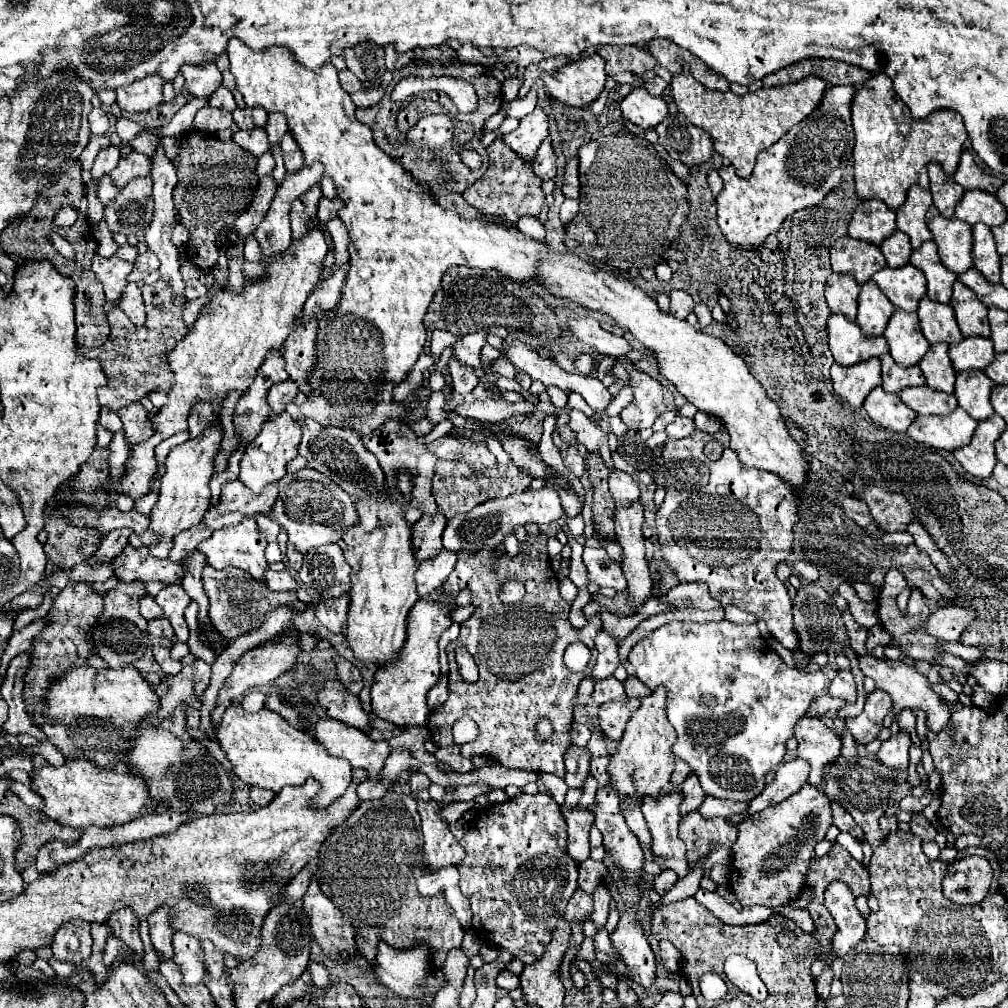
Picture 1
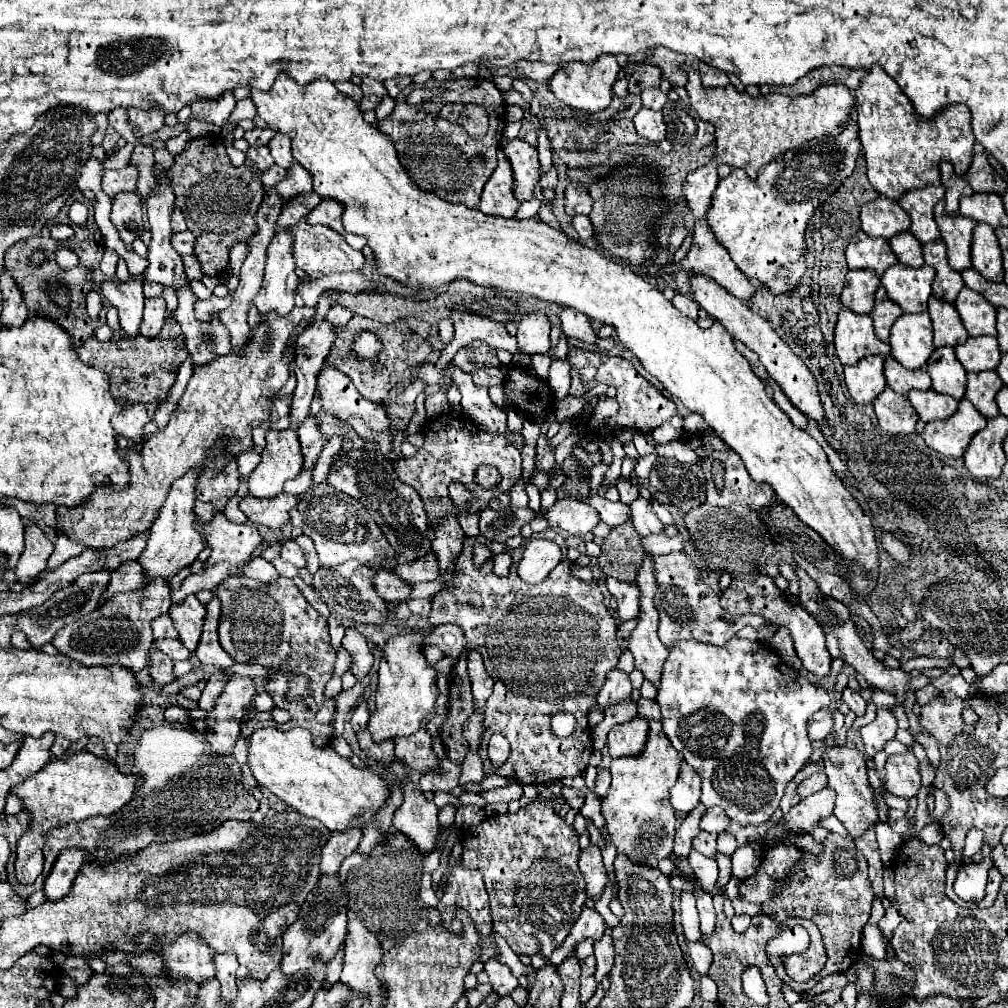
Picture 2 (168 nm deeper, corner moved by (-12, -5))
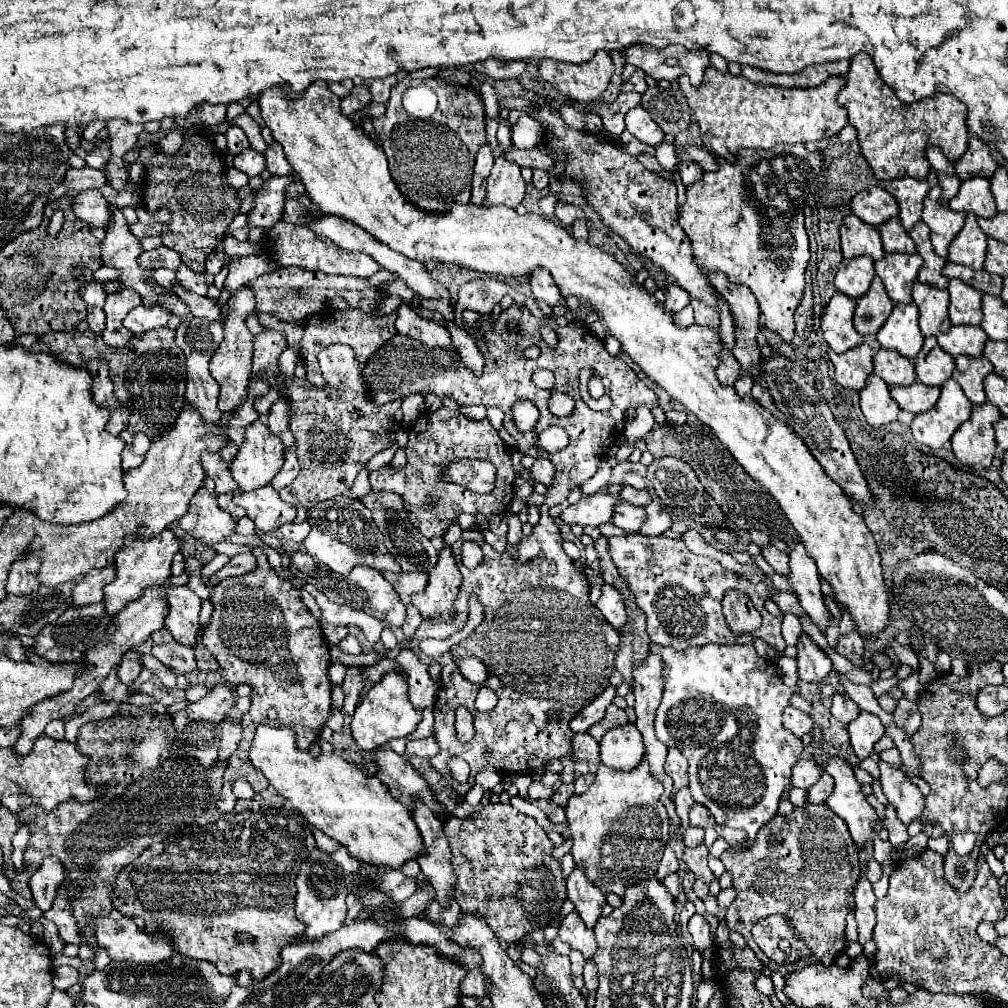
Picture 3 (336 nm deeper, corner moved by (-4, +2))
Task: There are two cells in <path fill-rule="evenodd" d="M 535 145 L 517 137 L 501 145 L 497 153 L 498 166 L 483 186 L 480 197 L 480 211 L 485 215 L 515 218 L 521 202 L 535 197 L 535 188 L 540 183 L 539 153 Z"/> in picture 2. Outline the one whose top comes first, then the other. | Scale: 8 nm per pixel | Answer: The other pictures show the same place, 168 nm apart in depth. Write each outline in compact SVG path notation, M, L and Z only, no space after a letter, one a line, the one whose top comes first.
M517 137L501 145L510 161L514 174L514 191L519 202L535 197L535 188L540 183L539 153L535 145Z
M502 148L497 153L498 166L483 186L480 211L485 215L515 218L519 205L514 191L513 168Z

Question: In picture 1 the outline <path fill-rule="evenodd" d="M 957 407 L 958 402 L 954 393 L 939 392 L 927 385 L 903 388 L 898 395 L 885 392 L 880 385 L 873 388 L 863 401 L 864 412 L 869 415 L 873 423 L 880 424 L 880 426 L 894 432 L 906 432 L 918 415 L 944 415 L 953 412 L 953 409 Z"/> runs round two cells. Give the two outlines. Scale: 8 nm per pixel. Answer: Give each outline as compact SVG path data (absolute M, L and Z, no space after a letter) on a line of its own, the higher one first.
M881 385L867 394L863 409L873 423L894 432L906 432L918 416L901 401L899 395L885 392Z
M927 385L903 388L898 395L901 401L918 415L944 415L958 407L954 393L939 392Z

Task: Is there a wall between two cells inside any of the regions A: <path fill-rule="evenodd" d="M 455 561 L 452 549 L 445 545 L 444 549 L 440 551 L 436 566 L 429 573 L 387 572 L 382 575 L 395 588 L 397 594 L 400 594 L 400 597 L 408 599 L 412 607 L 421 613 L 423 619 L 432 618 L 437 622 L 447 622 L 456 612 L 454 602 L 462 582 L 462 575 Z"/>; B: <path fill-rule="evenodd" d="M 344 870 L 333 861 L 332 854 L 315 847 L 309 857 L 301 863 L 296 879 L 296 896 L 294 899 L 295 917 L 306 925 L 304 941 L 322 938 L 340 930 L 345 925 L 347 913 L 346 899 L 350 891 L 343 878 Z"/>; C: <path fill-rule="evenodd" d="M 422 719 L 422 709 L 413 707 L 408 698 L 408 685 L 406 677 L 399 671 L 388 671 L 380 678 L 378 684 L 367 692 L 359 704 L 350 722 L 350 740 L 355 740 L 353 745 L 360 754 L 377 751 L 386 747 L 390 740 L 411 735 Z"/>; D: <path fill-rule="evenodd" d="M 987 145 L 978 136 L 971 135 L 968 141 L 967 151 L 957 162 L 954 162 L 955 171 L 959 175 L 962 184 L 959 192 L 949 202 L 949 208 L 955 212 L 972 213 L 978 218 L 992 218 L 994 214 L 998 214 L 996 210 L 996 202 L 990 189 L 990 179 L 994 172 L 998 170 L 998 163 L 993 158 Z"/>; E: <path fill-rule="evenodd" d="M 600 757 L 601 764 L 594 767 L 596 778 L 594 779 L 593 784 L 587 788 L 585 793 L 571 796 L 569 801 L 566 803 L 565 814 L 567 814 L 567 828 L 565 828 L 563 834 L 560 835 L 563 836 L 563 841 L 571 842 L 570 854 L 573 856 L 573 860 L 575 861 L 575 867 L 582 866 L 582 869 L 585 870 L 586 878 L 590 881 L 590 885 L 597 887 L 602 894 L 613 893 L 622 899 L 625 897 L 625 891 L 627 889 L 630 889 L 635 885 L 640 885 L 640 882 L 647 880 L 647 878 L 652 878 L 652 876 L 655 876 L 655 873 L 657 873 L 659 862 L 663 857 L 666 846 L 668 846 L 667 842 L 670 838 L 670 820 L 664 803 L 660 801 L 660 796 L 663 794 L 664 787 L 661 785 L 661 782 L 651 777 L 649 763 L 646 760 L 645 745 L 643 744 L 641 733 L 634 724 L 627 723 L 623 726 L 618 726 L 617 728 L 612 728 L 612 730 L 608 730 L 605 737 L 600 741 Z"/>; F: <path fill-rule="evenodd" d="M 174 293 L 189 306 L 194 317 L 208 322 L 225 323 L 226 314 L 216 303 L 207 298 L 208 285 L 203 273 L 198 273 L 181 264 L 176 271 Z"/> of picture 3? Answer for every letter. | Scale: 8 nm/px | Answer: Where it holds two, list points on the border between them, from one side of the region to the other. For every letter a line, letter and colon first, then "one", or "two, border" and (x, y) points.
A: two, border (428, 573), (424, 589), (408, 599)
B: one
C: one
D: two, border (989, 179), (981, 175), (973, 175), (962, 181)
E: two, border (645, 760), (629, 770), (613, 769), (601, 763)
F: two, border (177, 284), (181, 284), (198, 294), (206, 295)

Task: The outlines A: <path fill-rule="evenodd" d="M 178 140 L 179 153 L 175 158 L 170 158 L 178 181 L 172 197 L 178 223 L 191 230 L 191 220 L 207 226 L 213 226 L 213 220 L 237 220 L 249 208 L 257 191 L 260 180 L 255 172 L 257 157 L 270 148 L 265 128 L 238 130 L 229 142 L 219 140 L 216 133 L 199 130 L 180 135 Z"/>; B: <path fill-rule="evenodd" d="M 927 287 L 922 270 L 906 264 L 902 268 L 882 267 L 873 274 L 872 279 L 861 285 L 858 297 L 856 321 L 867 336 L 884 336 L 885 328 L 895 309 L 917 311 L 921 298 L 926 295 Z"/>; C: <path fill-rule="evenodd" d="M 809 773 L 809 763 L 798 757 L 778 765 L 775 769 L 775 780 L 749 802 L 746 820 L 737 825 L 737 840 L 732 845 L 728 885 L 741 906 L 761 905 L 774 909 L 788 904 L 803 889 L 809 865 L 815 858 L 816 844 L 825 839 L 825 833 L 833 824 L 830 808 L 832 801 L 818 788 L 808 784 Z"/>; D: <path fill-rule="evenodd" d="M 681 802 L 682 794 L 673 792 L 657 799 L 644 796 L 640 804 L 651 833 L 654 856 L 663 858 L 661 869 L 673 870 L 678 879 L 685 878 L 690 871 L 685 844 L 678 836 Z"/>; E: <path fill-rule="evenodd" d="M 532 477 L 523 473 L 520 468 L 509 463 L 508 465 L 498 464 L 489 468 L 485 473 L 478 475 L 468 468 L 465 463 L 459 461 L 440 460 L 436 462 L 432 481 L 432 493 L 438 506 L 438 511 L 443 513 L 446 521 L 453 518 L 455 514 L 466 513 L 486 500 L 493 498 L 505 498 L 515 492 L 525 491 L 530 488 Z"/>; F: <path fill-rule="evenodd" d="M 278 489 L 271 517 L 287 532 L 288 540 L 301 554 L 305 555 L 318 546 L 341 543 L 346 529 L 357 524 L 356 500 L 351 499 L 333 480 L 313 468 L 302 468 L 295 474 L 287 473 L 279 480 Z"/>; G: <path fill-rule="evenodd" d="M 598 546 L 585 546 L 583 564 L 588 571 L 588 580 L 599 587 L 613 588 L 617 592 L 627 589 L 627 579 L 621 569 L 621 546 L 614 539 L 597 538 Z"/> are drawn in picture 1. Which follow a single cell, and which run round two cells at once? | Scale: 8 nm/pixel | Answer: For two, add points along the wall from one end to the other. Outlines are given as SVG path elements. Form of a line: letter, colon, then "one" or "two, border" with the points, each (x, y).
A: two, border (232, 139), (244, 149), (256, 157)
B: two, border (873, 279), (883, 294), (895, 308)
C: two, border (807, 783), (777, 803), (772, 803), (759, 811), (747, 815)
D: one
E: one
F: one
G: two, border (598, 546), (609, 555), (619, 563)

